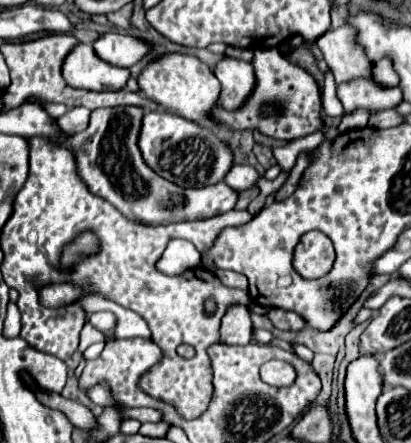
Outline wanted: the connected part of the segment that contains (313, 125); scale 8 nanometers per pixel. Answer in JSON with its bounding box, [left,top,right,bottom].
[214,48,324,140]

